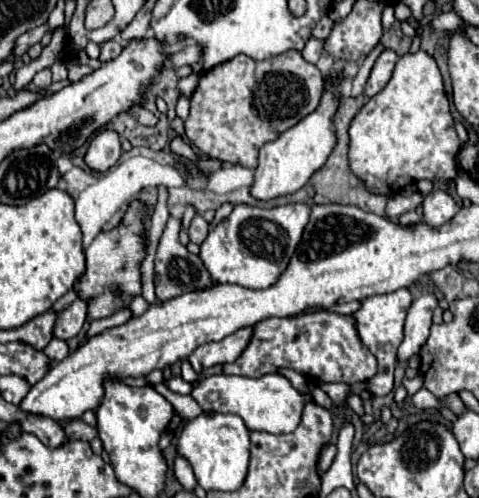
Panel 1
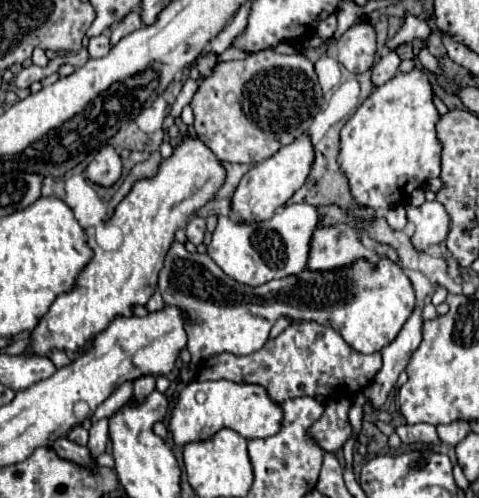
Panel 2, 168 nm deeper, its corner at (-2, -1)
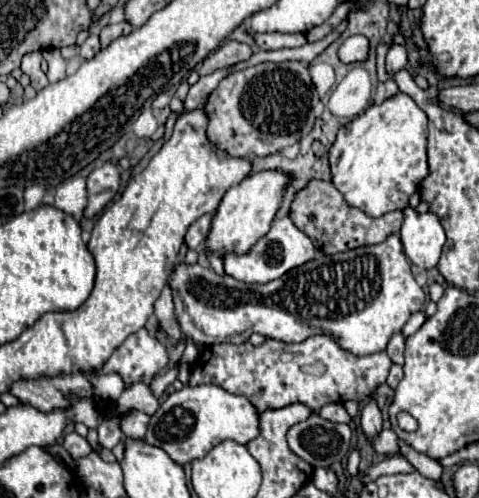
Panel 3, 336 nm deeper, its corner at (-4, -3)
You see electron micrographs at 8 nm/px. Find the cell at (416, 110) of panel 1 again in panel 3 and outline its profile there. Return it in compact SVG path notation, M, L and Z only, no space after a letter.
M396 93L384 103L368 107L362 115L354 117L338 131L338 137L328 151L328 159L330 159L332 183L344 195L350 207L360 209L370 217L382 217L384 213L408 207L408 199L418 191L420 181L428 175L426 123L428 123L426 113L414 103L414 99L408 97L406 93Z

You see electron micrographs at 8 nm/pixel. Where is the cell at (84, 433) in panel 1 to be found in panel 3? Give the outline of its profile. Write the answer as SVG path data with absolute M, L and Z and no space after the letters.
M68 433L64 435L64 449L74 457L74 459L80 459L80 457L86 457L92 449L88 445L88 441L84 437L80 437L78 433Z

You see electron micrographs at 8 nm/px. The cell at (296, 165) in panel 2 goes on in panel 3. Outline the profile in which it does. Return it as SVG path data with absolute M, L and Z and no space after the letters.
M262 171L252 173L242 183L230 187L212 217L212 225L206 237L206 249L216 253L218 257L224 257L226 253L244 255L246 251L250 251L250 247L270 229L282 201L280 189L284 189L288 181L290 179L280 171Z

